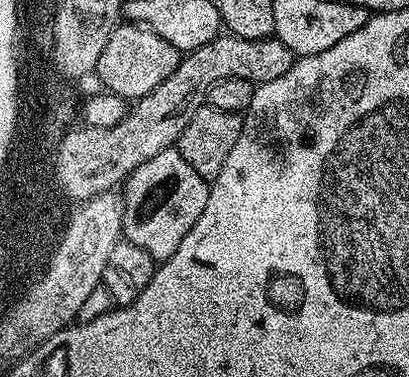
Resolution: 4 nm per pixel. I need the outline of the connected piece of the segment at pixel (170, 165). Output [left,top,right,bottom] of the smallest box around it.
[123,149,209,263]

